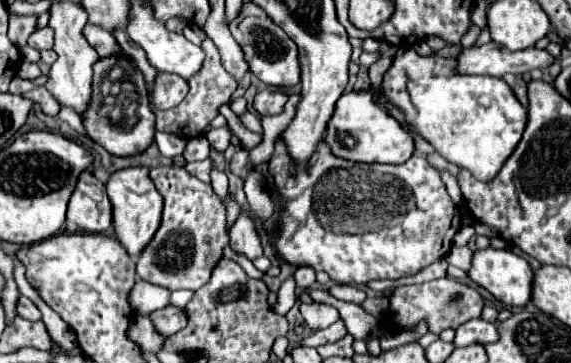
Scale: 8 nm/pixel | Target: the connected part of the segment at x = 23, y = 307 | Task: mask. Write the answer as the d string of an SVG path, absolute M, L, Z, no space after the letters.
M28 297L18 299L18 315L24 319L30 319L30 321L38 321L42 317L40 311L36 309L36 305Z

